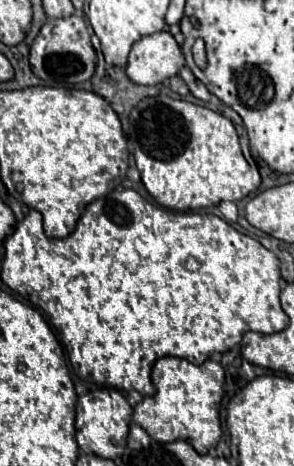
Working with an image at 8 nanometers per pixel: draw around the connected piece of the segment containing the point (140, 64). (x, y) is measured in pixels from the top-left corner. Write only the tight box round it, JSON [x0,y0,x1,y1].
[126,31,184,85]

